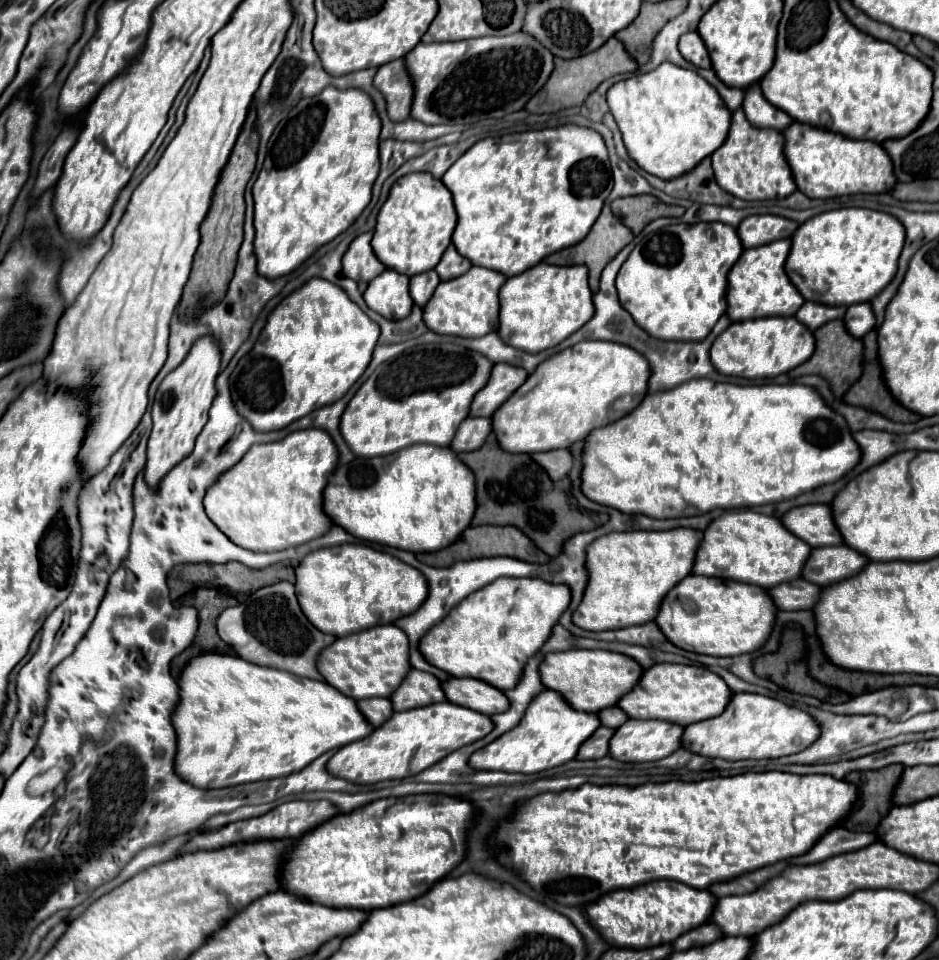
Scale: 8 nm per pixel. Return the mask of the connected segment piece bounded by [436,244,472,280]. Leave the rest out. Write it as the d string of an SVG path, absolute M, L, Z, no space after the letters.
M450 244L440 260L440 264L436 266L436 272L440 276L440 280L452 280L456 276L462 276L464 272L468 272L468 268L472 266L472 262L468 258L464 258L462 254L458 254L458 250L454 248L454 244Z

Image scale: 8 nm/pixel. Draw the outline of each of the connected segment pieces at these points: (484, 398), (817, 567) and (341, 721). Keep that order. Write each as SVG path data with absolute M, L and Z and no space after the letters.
M496 364L488 384L476 394L470 406L470 416L492 418L494 412L524 384L526 378L528 372L524 368L512 364Z
M844 544L814 548L802 570L802 578L812 580L814 584L820 584L824 588L856 576L866 564L868 564L866 556L858 554L856 550Z
M202 654L194 660L190 660L190 664L184 668L182 678L180 678L180 704L172 716L172 722L176 726L176 734L178 734L178 754L176 754L176 772L180 778L192 782L196 788L226 788L230 786L238 786L238 784L246 784L246 782L258 782L258 780L272 780L272 778L280 778L280 776L288 776L292 772L300 772L302 768L306 768L310 762L314 762L316 758L320 758L324 752L328 750L338 750L350 742L362 740L368 734L372 734L374 726L364 718L364 714L360 714L358 704L354 698L342 694L340 690L336 690L334 686L330 686L328 682L320 682L320 680L308 680L302 676L292 676L292 672L284 672L278 668L268 668L268 666L256 666L252 662L246 662L238 656L228 656L228 654Z

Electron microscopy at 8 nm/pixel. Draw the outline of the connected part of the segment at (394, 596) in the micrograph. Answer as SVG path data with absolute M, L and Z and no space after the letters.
M340 544L314 550L300 562L300 566L296 568L296 596L300 600L302 612L308 616L308 620L312 620L312 624L316 624L316 628L340 638L362 628L390 624L402 616L408 616L408 612L420 608L424 596L428 596L428 582L416 568L386 552L378 552L362 544Z

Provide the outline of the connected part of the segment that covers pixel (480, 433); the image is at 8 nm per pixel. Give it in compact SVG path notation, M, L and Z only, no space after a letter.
M466 418L460 424L460 428L458 428L450 448L456 454L474 452L474 450L482 448L482 444L486 442L490 432L492 432L492 422L490 420L484 420L484 418Z

